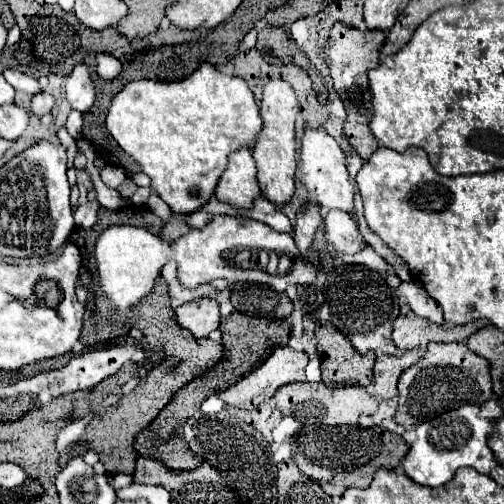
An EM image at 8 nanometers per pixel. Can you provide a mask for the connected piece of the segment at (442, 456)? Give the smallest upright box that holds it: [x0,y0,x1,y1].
[402,404,498,486]

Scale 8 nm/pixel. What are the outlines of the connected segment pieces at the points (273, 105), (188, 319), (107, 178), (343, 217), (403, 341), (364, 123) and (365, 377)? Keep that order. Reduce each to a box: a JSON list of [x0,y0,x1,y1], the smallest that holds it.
[[252,80,298,204],[176,298,220,338],[100,166,126,188],[326,210,366,254],[392,306,484,350],[326,24,386,160],[316,322,376,386]]

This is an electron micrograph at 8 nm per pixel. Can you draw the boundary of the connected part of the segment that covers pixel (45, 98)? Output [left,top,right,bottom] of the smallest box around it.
[32,92,54,116]

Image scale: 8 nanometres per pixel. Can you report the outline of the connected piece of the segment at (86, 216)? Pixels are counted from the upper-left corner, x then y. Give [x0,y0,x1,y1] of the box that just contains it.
[73,200,100,229]

